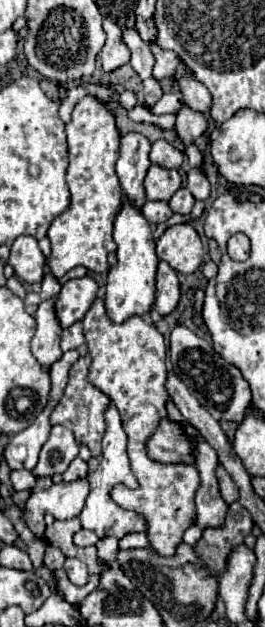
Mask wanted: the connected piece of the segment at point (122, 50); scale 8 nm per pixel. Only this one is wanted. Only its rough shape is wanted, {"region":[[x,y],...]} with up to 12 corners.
{"region":[[106,18],[106,44],[100,52],[104,72],[130,62],[122,24]]}

